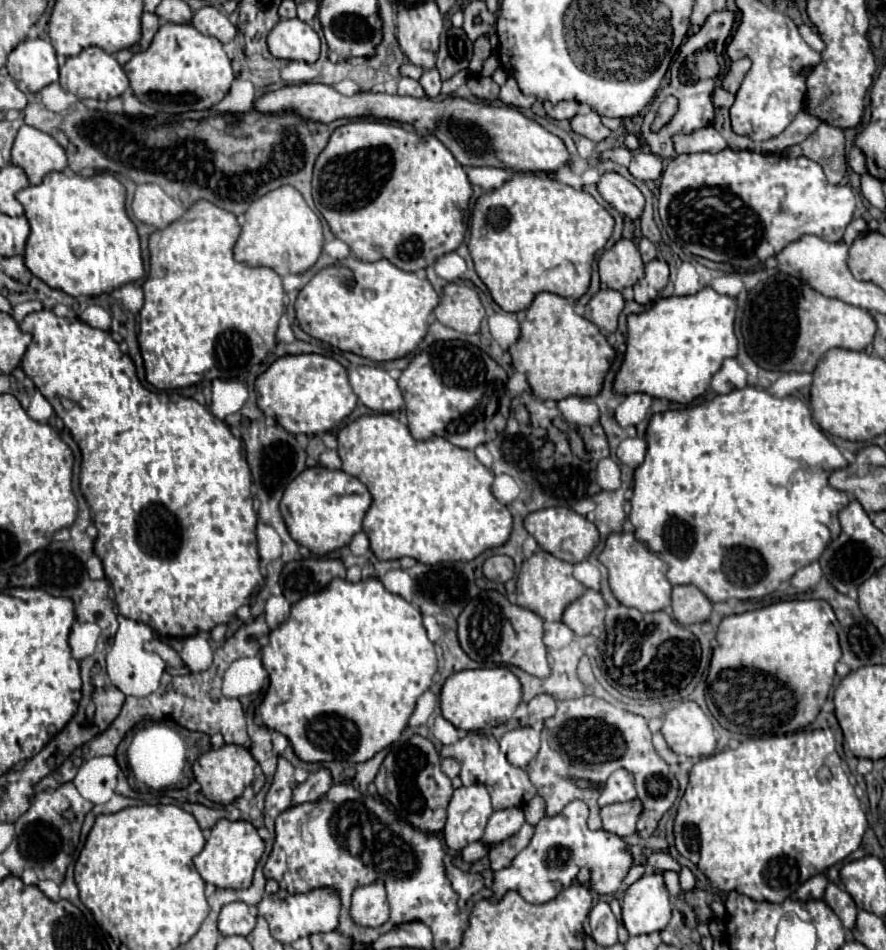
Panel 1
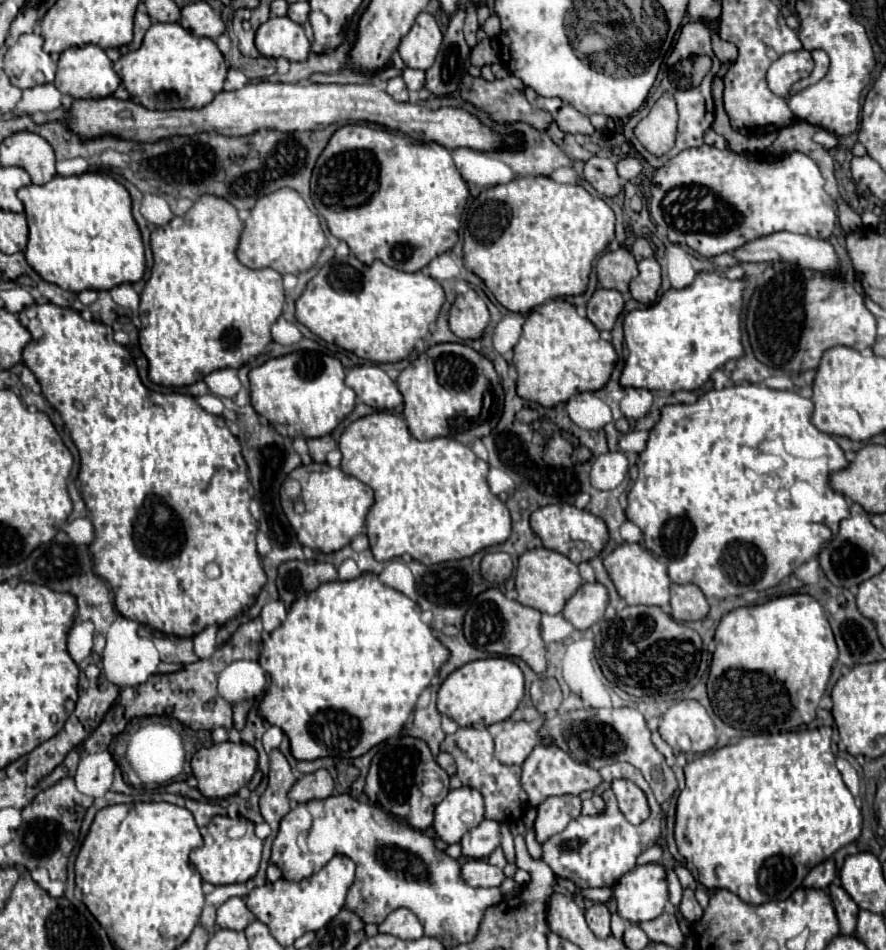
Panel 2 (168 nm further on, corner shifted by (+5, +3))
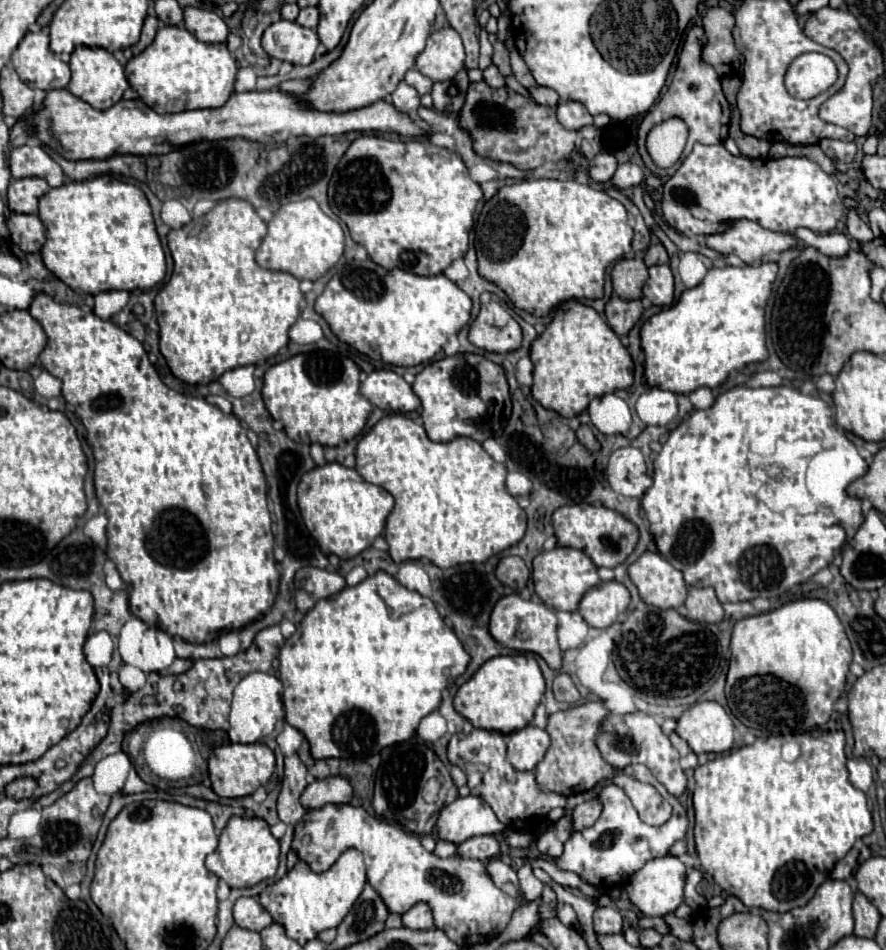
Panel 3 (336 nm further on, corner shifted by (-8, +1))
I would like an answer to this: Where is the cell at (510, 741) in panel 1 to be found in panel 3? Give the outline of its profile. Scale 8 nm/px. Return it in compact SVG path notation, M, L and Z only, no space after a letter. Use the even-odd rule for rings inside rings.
M528 725L508 735L508 761L518 771L534 771L550 747L550 737L544 729Z

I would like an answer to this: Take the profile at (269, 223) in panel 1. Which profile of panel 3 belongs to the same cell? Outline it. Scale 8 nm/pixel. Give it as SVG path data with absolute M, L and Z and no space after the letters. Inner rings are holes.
M314 199L286 203L268 223L268 233L256 251L256 261L264 269L284 271L296 279L316 281L328 273L330 267L344 253L344 231L338 221L330 219Z

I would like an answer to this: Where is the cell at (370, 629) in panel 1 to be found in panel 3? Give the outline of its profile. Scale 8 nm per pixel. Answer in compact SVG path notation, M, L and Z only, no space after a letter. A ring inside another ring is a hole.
M378 571L370 577L366 577L356 587L344 587L340 593L318 601L302 619L302 623L298 625L298 631L290 639L286 639L284 647L280 649L280 667L278 667L278 679L284 685L282 703L284 703L284 711L286 711L286 723L294 725L298 731L302 731L306 735L314 759L328 759L328 757L368 759L388 745L408 741L416 733L420 719L438 709L438 705L442 701L442 691L448 687L448 681L454 681L458 675L462 675L466 671L468 663L470 663L470 655L464 651L454 629L450 629L444 623L444 619L436 611L434 601L416 591L406 589L392 575Z

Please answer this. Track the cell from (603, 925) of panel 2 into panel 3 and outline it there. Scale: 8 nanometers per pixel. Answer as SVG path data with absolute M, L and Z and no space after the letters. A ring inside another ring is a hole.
M598 907L594 911L594 931L604 933L622 933L622 917L616 907Z

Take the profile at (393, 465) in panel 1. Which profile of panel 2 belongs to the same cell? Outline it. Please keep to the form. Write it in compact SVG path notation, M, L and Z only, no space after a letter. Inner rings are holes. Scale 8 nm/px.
M375 411L367 417L353 421L339 437L339 451L343 455L341 469L369 485L375 493L375 503L367 513L367 537L377 561L411 555L415 561L433 565L451 559L471 557L481 549L507 541L511 533L511 517L507 505L489 491L487 471L489 465L479 459L471 447L455 439L435 437L417 441L407 429L407 423L393 413Z

